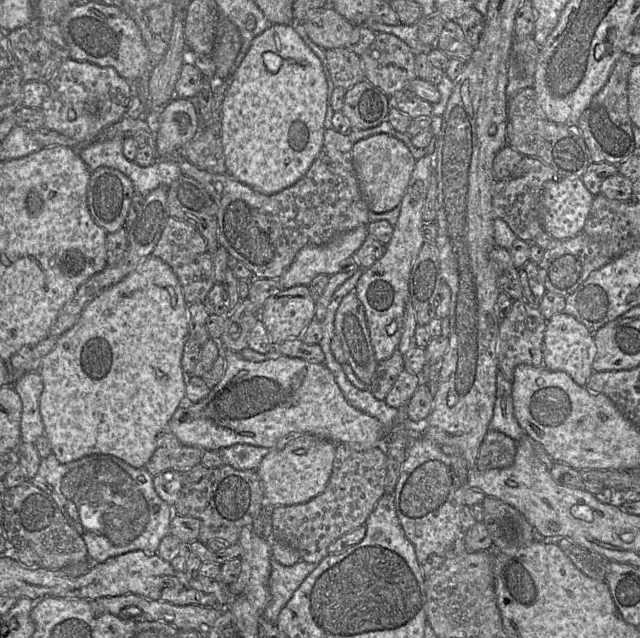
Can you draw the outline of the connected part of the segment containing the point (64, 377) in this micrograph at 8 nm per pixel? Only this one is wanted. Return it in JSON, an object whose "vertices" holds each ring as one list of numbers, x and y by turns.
{"vertices":[[150,255,122,281,107,288,88,303,74,326,58,337,56,345,43,359,37,372,43,382,39,409,44,434,49,440,52,453,61,464,93,454,106,454,119,458,134,468,145,467,156,449,158,435,168,425,176,410,179,407,194,404,186,399,185,373,182,368,184,345,189,336,188,305,184,299,181,284,172,268,160,258]]}

